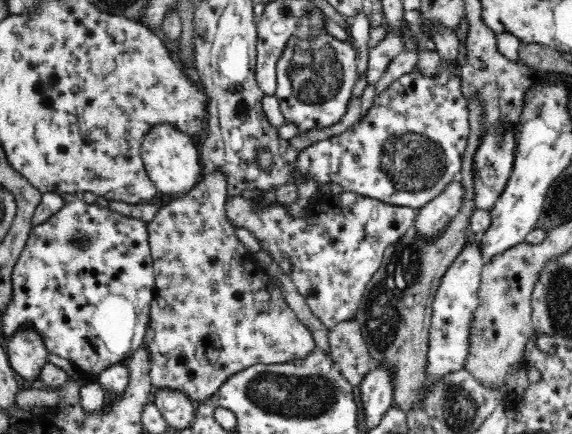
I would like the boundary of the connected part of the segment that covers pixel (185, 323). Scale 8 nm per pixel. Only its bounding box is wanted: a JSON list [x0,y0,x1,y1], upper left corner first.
[140,170,317,403]

